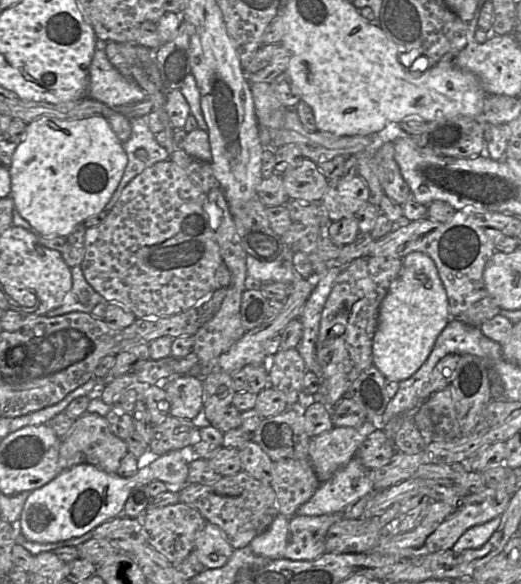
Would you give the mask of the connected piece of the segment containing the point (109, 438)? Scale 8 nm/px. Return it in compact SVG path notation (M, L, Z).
M86 412L78 417L69 433L60 439L59 463L62 469L77 464L91 464L104 472L116 473L121 459L128 452L125 440L113 434L106 417L97 413Z

